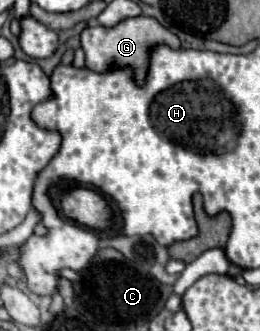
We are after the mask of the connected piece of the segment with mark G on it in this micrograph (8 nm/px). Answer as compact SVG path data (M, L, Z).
M147 16L127 18L113 28L91 24L81 34L81 46L83 46L83 52L85 52L85 66L89 70L111 72L115 68L131 68L137 86L141 86L143 80L145 80L145 74L147 74L147 68L149 68L151 48L159 46L159 44L165 44L169 48L181 48L179 38L173 32L165 30L155 18L147 18Z

